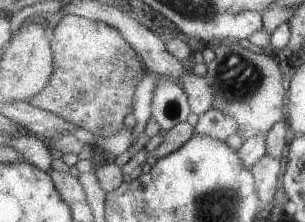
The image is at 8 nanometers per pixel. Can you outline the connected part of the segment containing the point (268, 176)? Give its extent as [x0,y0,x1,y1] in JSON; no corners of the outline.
[252,154,281,205]

